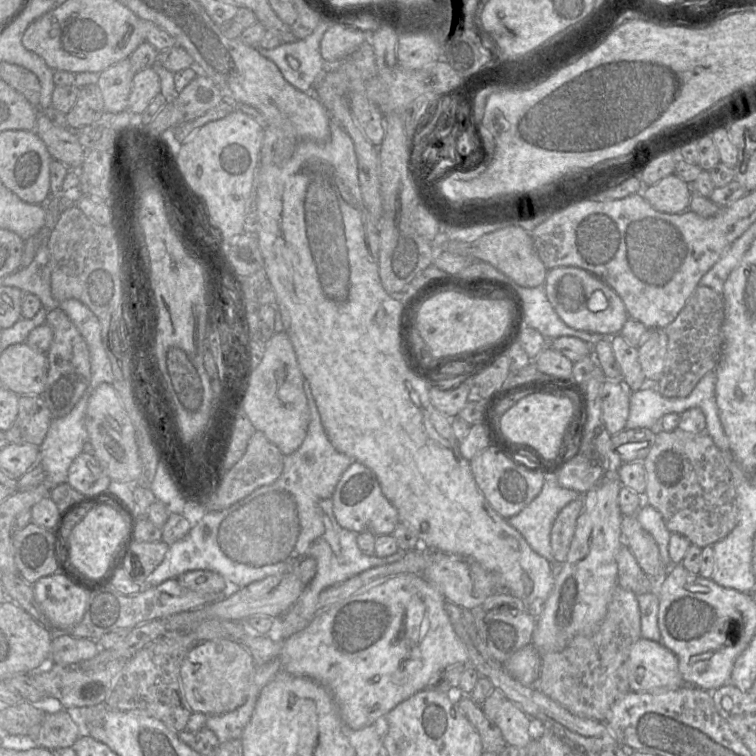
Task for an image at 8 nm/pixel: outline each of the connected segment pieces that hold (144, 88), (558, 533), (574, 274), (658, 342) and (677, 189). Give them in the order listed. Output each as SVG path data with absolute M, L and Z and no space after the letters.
M153 67L136 72L127 109L135 115L141 115L160 92L160 78Z
M581 495L568 503L557 515L550 533L550 544L553 556L559 563L566 560L577 519L584 507L584 496Z
M578 267L549 269L544 283L546 297L560 319L570 328L611 338L620 334L629 319L618 294L604 281Z
M649 329L638 349L638 358L644 376L659 381L667 353L668 339L664 329Z
M671 174L652 186L644 187L642 195L655 210L677 214L689 208L691 185Z

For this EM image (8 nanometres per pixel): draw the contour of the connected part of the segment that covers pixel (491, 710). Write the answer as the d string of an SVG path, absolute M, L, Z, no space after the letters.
M494 688L481 705L485 716L502 732L507 745L524 747L535 738L539 720L533 720L519 706Z

